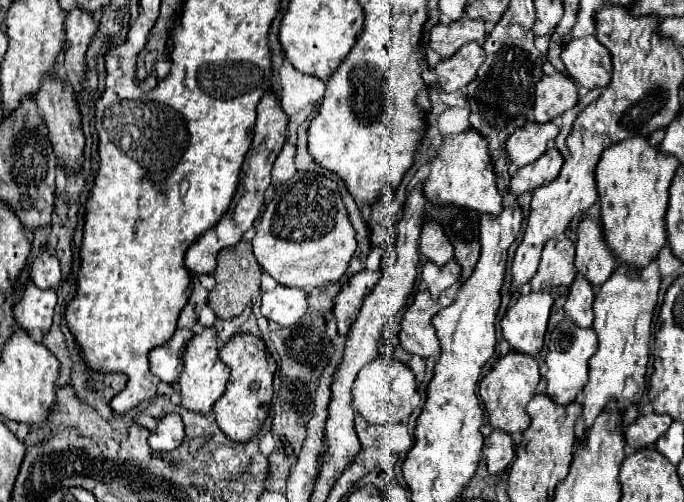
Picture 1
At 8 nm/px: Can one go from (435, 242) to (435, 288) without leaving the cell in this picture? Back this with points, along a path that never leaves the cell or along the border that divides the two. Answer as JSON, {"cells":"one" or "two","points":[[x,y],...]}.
{"cells":"two","points":[[424,260],[432,261],[434,264],[444,265],[447,264],[450,260],[455,259]]}

